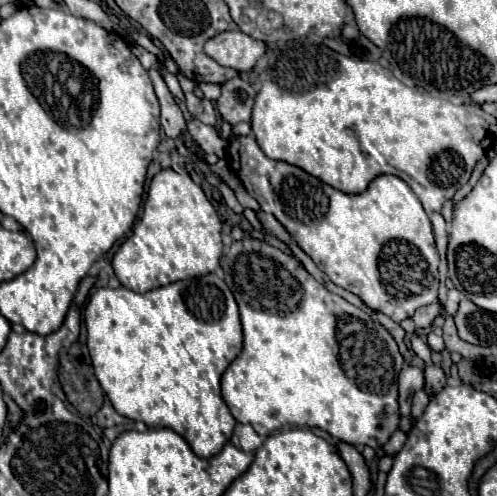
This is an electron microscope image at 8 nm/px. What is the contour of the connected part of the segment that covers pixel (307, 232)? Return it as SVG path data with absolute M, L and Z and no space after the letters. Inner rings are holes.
M252 135L246 137L234 137L228 145L226 159L230 167L240 177L246 191L260 203L260 207L268 213L272 213L292 235L296 245L316 263L316 267L326 273L326 277L340 285L346 291L352 291L358 295L370 309L376 309L384 315L388 315L392 321L400 323L402 319L408 319L414 315L418 307L436 303L438 299L438 251L434 245L432 225L430 219L414 195L414 191L396 175L378 175L366 191L350 195L342 193L324 181L312 177L310 173L302 171L300 167L294 167L284 161L274 161L262 153L256 139ZM382 267L392 267L398 271L400 283L386 283L386 277L382 275Z

